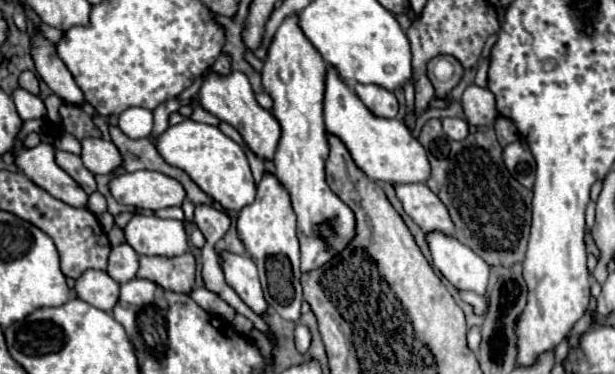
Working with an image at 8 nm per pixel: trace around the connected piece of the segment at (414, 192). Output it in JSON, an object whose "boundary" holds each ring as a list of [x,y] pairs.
{"boundary":[[[396,185],[396,195],[402,201],[404,211],[424,233],[432,233],[432,229],[436,229],[440,233],[454,235],[454,225],[448,217],[448,209],[444,209],[444,203],[436,193],[428,189],[428,185]]]}

